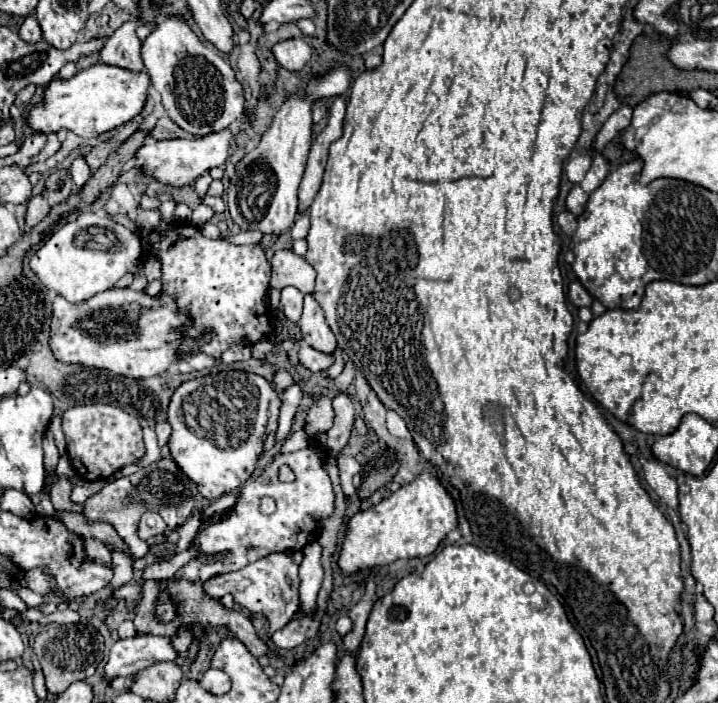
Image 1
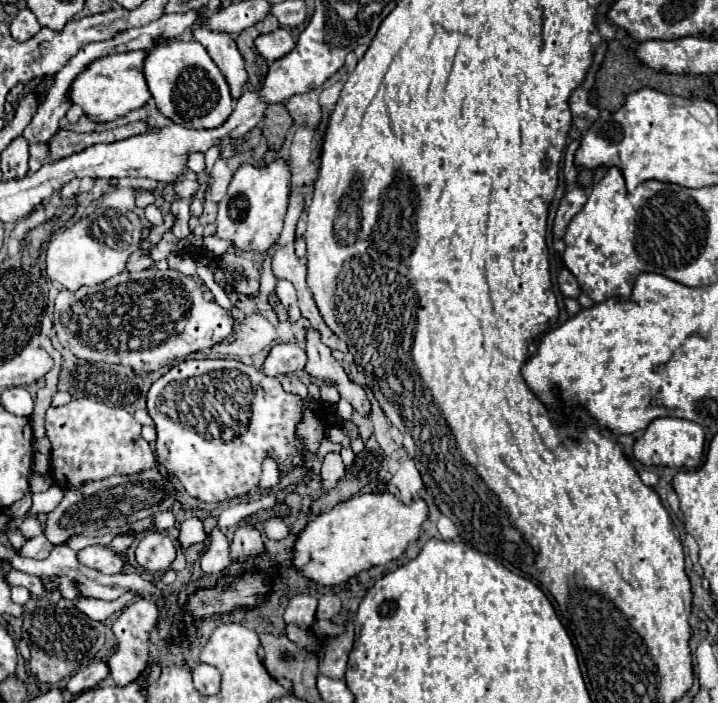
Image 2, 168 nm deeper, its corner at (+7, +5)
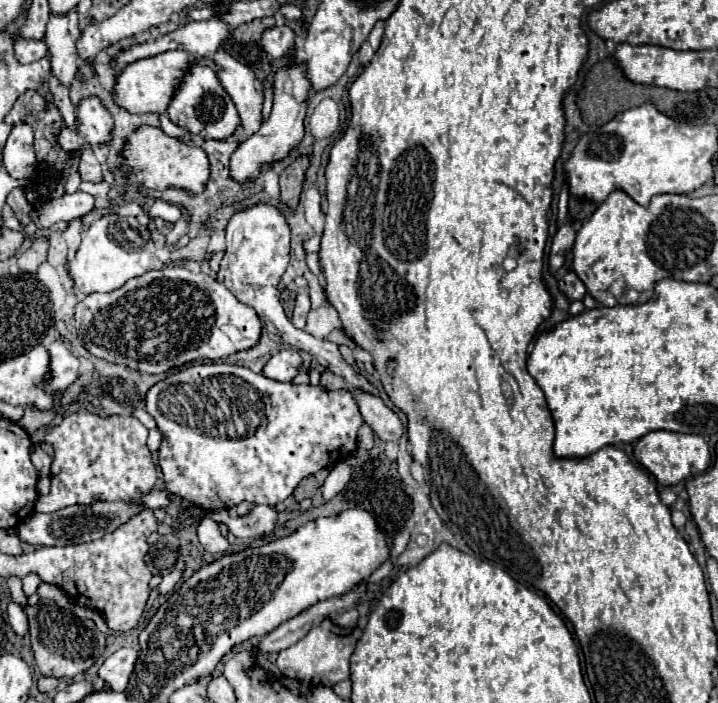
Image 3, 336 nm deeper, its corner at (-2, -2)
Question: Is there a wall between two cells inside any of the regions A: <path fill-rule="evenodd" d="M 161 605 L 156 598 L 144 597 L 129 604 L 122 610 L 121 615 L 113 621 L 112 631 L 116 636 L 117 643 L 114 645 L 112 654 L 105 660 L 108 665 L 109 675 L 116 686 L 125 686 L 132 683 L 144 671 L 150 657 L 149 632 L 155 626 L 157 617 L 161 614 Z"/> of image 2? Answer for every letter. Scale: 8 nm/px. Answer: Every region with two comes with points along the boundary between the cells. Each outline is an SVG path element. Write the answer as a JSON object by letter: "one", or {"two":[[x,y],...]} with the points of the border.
{"A":"one"}

